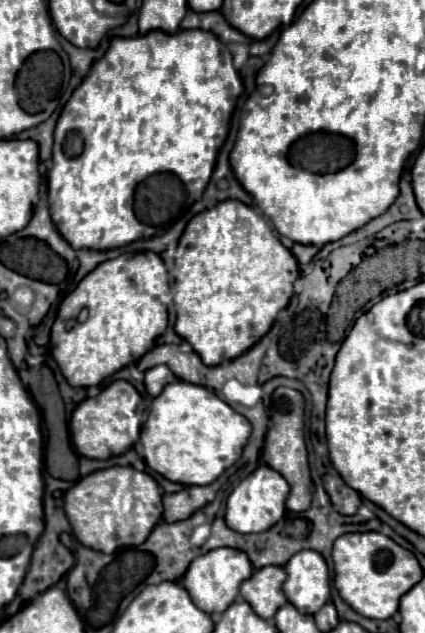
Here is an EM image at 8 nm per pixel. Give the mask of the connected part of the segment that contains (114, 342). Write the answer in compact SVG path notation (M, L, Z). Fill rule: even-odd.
M138 252L134 256L118 256L114 260L106 260L90 272L90 276L84 276L74 292L62 300L58 308L58 318L52 326L52 356L58 362L64 378L70 386L98 386L104 378L118 372L120 368L128 366L134 360L140 360L150 346L154 346L154 340L166 330L168 326L168 300L172 300L172 292L168 286L168 272L162 262L162 258L154 252ZM82 308L88 308L88 320L86 322L74 322L78 312Z

